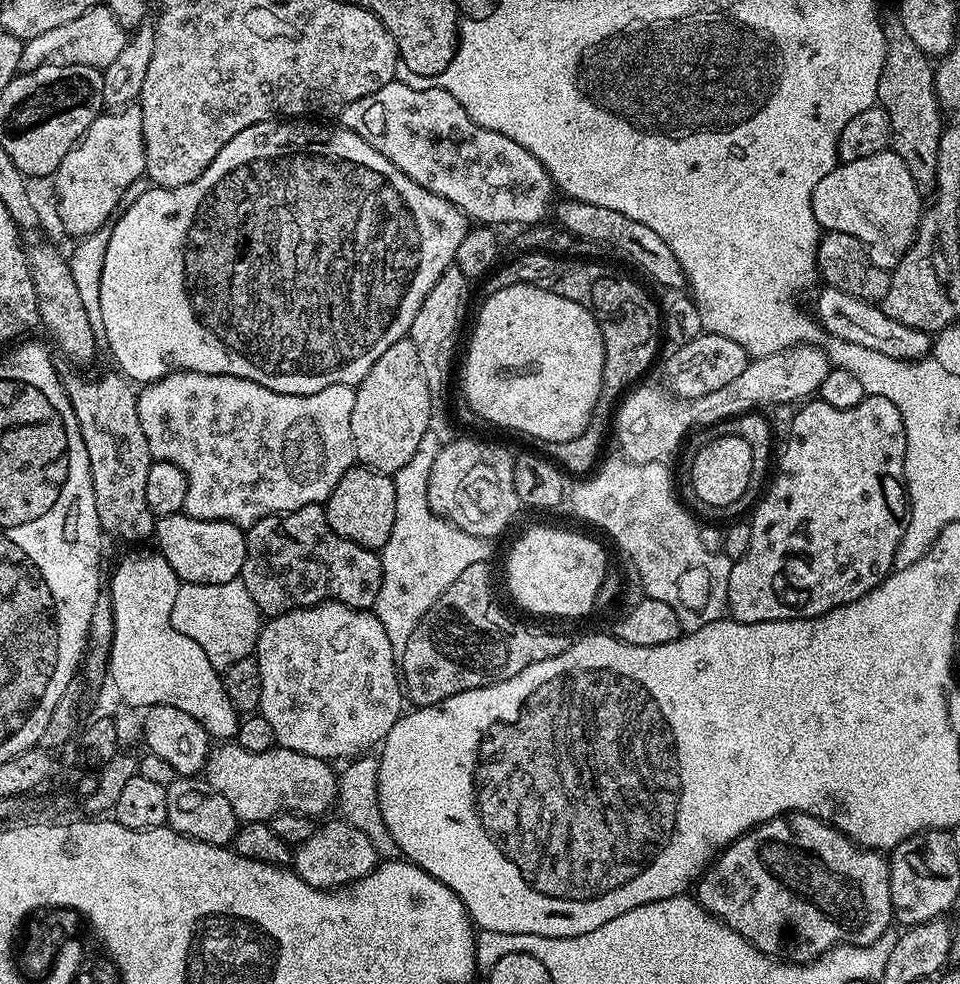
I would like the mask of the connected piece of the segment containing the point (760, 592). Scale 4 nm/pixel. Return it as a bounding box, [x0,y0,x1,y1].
[728,396,910,624]

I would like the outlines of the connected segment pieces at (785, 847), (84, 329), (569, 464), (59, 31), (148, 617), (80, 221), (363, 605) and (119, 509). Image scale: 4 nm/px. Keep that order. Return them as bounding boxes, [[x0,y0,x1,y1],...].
[[694,812,893,966],[26,240,98,365],[543,294,662,476],[20,6,129,72],[108,551,241,741],[54,107,144,238],[239,504,382,618],[64,371,157,540]]

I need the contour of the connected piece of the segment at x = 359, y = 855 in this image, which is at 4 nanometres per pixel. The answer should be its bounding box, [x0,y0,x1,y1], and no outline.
[291,818,378,890]

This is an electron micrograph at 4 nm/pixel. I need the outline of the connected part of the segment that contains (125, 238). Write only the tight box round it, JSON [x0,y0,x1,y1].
[98,118,470,396]

